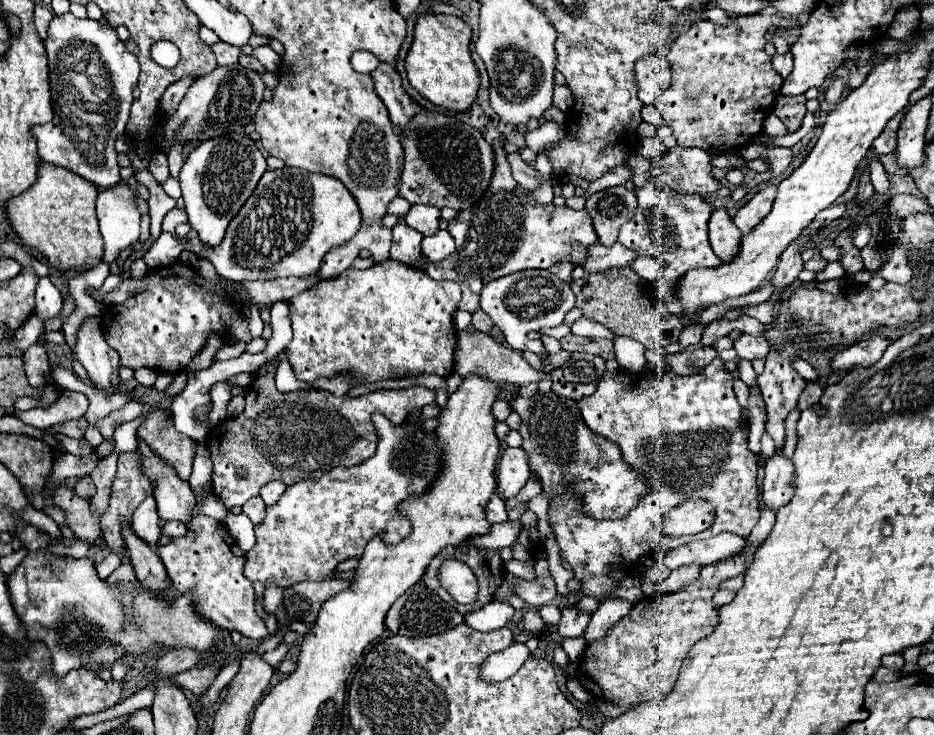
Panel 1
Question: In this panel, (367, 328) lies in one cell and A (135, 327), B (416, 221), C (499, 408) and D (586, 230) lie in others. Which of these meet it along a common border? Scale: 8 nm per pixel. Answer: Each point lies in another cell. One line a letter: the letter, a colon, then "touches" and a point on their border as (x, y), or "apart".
A: touches (304, 290)
B: apart
C: apart
D: touches (449, 280)

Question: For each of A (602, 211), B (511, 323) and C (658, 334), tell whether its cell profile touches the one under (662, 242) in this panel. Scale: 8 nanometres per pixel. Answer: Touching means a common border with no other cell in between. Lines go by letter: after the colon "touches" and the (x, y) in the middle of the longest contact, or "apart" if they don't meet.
A: touches (630, 218)
B: apart
C: touches (656, 294)

